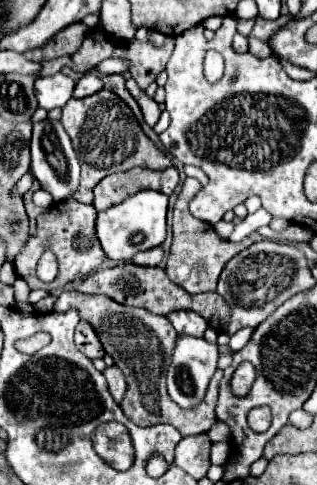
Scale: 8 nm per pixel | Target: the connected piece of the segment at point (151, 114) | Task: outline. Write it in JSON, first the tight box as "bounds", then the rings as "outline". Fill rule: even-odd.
{"bounds":[126,78,160,126],"outline":[[[128,78],[128,80],[126,80],[126,88],[128,88],[128,92],[134,96],[134,100],[138,102],[138,106],[142,108],[142,114],[144,114],[146,124],[148,124],[148,126],[154,126],[154,124],[158,122],[158,118],[160,118],[160,106],[158,106],[150,96],[146,96],[144,90],[138,88],[138,84],[134,82],[134,78]]]}

